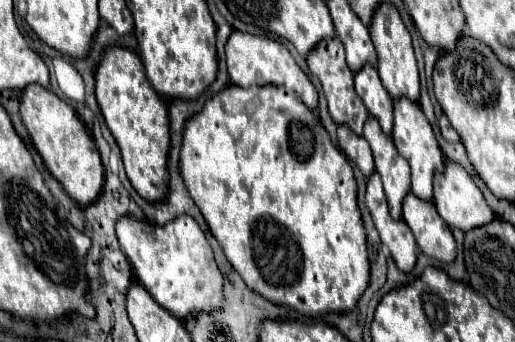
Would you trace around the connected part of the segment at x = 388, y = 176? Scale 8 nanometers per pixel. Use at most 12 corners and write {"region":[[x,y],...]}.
{"region":[[373,117],[363,137],[371,145],[389,213],[399,221],[411,189],[407,161]]}

